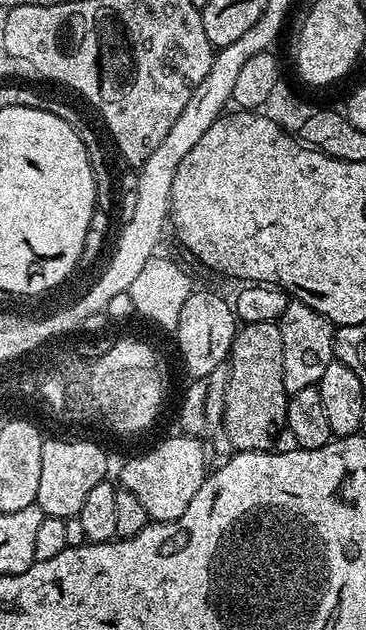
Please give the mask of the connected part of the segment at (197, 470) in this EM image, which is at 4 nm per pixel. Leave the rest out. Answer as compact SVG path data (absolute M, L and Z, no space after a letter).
M176 434L163 440L158 447L127 460L121 467L120 486L135 493L136 500L143 505L150 520L158 523L174 523L176 519L183 517L183 509L191 505L191 497L195 497L195 493L199 493L199 489L205 484L206 444L191 435Z

